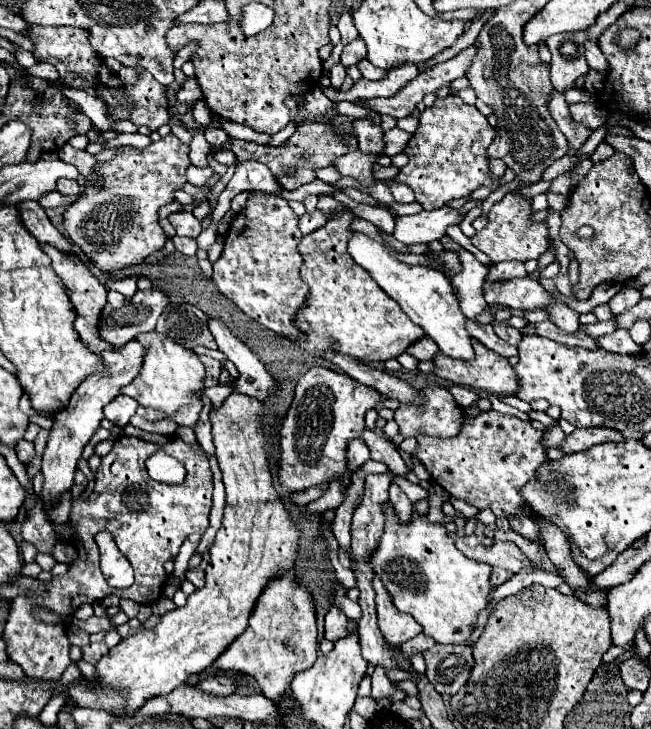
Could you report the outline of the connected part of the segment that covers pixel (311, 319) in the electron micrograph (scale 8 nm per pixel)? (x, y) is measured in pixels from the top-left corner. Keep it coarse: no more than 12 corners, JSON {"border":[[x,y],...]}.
{"border":[[340,210],[298,246],[310,292],[294,318],[312,358],[400,356],[424,332],[356,266]]}

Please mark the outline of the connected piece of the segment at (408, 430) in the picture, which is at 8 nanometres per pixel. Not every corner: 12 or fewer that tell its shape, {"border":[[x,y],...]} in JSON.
{"border":[[440,386],[420,390],[422,404],[400,404],[404,438],[452,438],[464,410]]}

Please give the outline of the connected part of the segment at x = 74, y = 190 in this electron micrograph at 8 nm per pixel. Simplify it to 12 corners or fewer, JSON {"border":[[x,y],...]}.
{"border":[[58,180],[56,190],[62,196],[80,194],[76,180]]}

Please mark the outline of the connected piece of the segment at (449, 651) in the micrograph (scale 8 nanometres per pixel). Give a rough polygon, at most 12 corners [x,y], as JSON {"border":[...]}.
{"border":[[436,644],[424,652],[426,678],[442,696],[468,680],[468,646]]}

